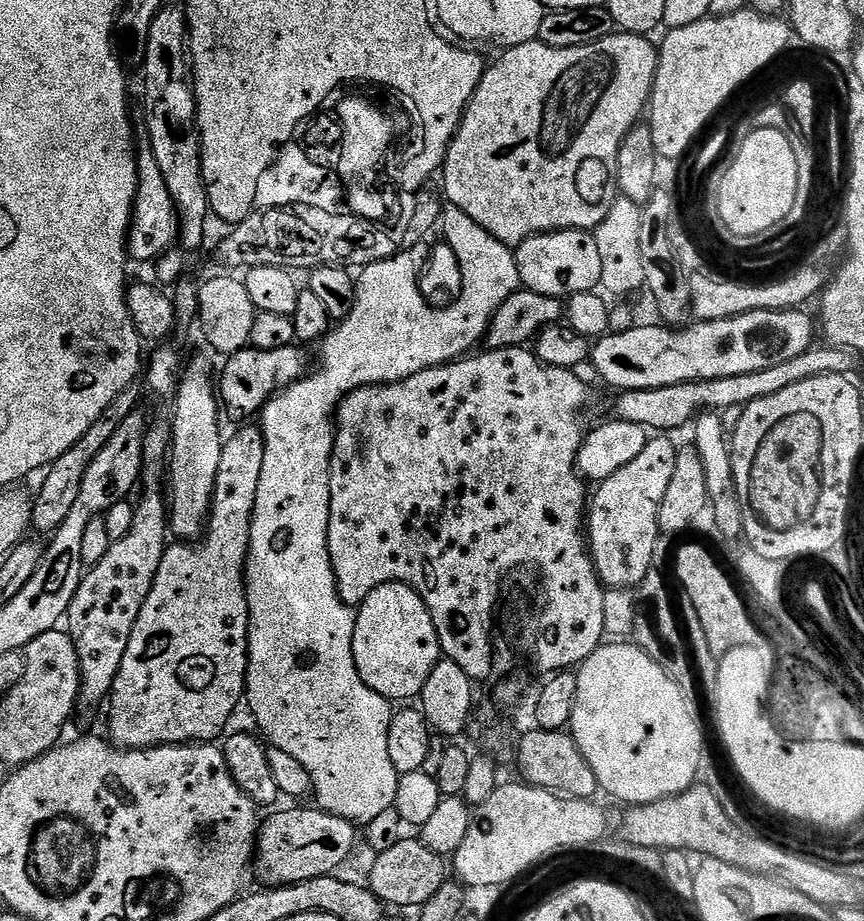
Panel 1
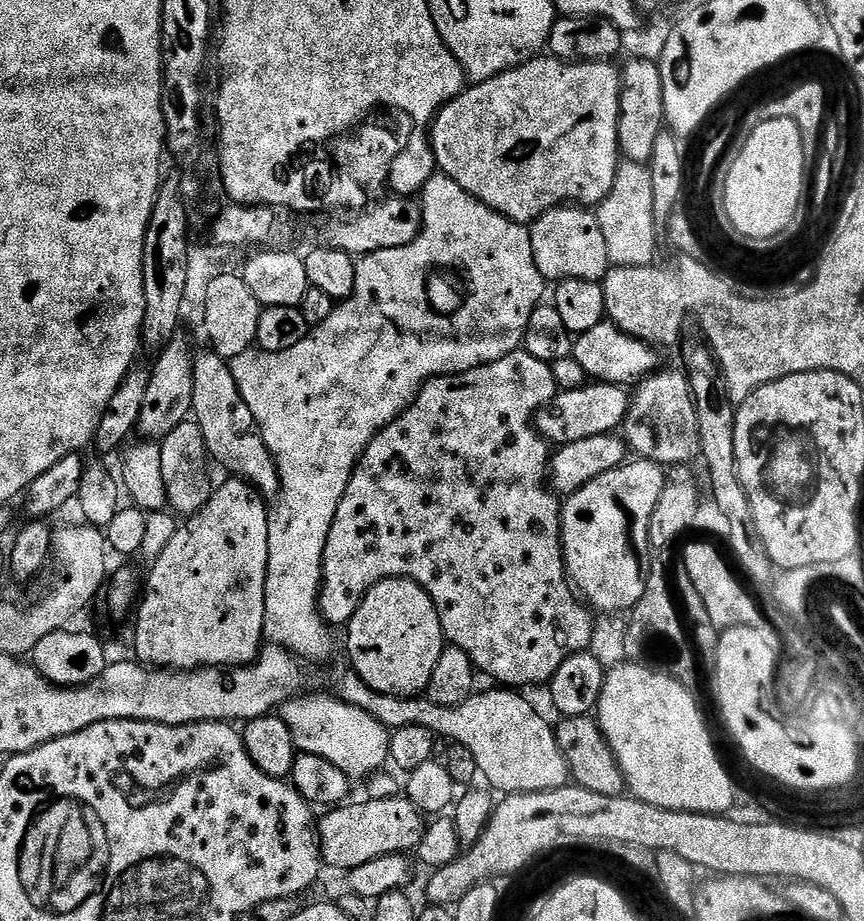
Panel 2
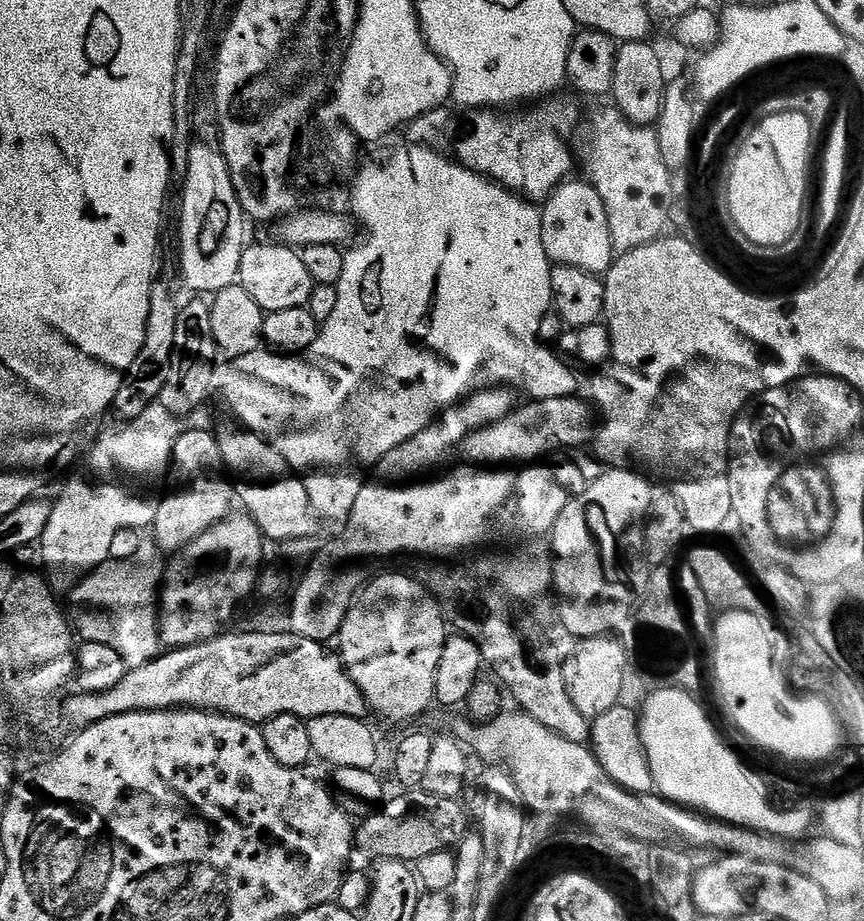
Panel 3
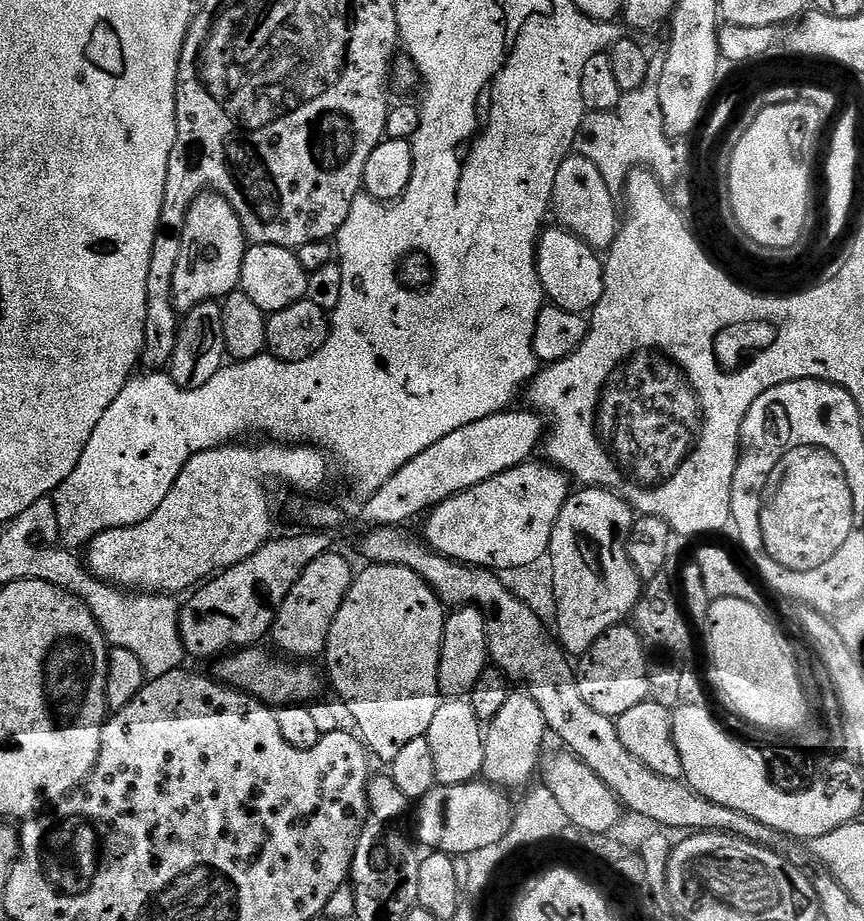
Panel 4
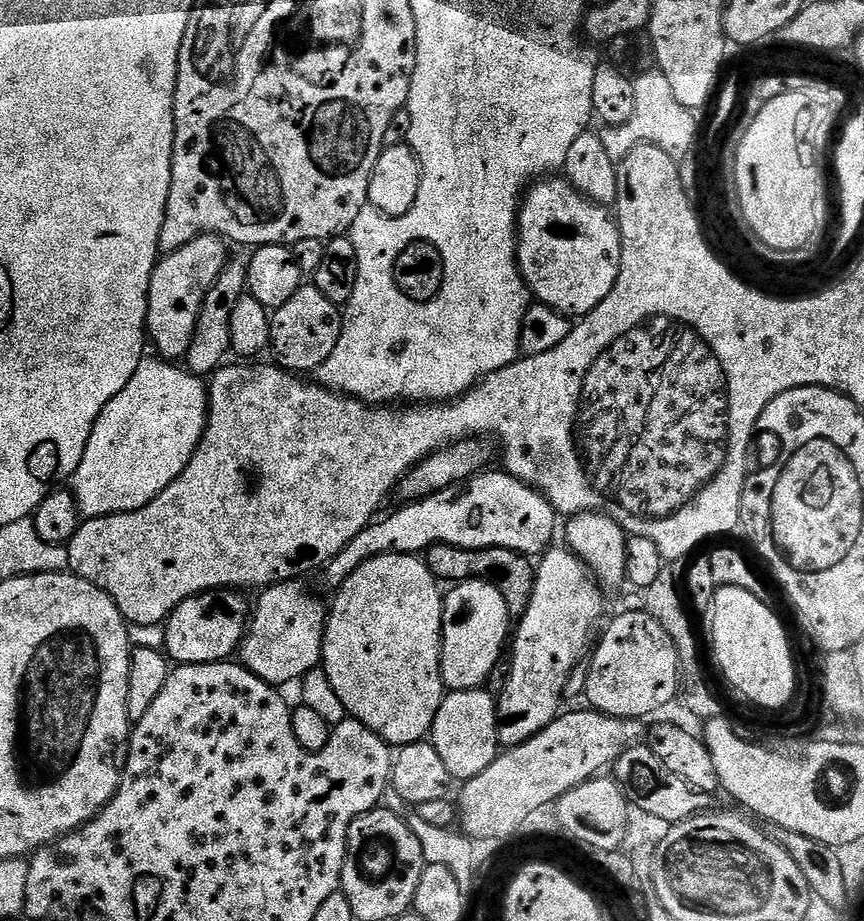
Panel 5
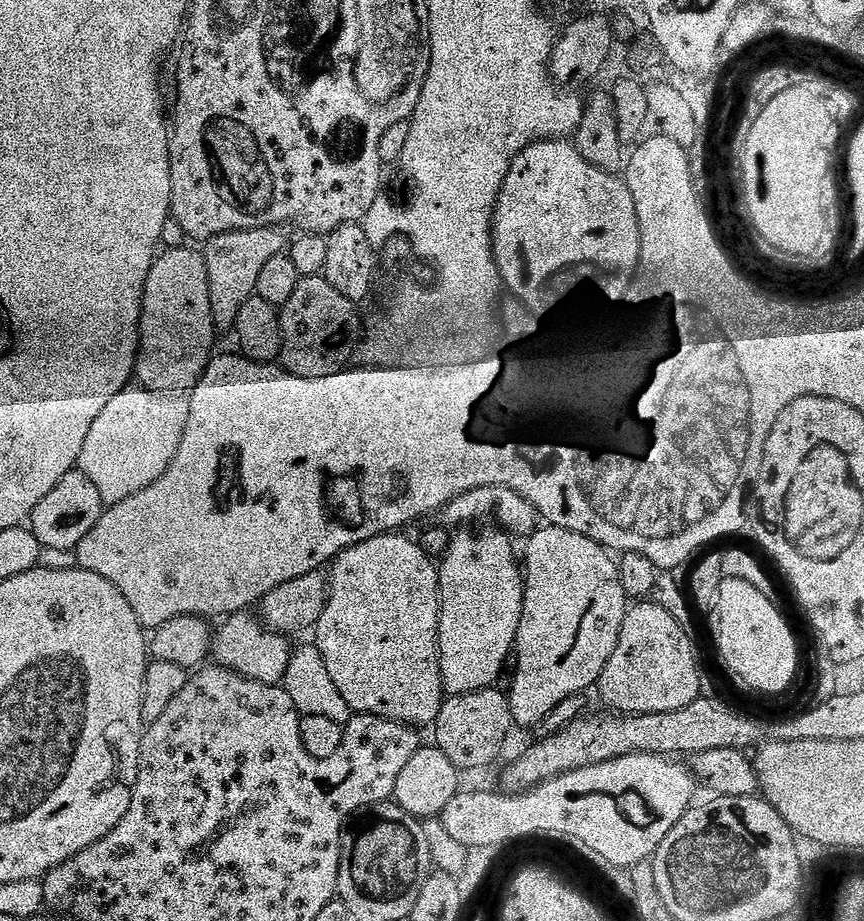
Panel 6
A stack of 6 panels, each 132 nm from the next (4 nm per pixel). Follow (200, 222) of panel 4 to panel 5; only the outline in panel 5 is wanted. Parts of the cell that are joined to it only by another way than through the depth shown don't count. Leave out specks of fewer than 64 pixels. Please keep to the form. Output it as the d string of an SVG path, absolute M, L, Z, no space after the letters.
M201 234L177 252L169 252L157 263L150 278L148 291L148 327L147 339L157 348L159 355L169 362L187 357L190 342L202 310L206 294L218 282L222 270L228 264L229 245L219 235Z

